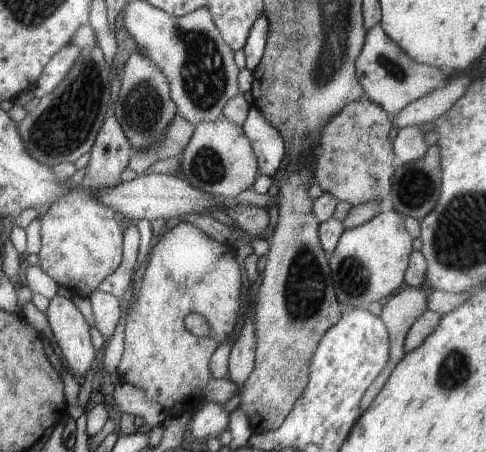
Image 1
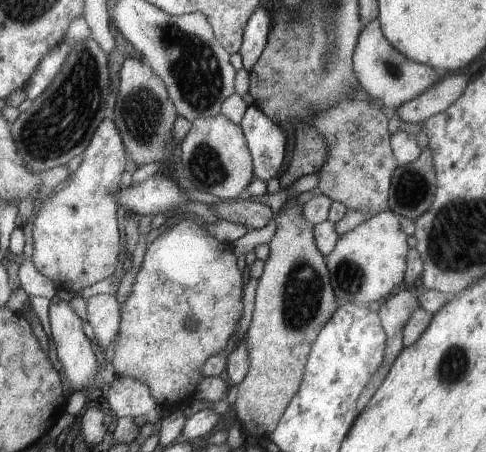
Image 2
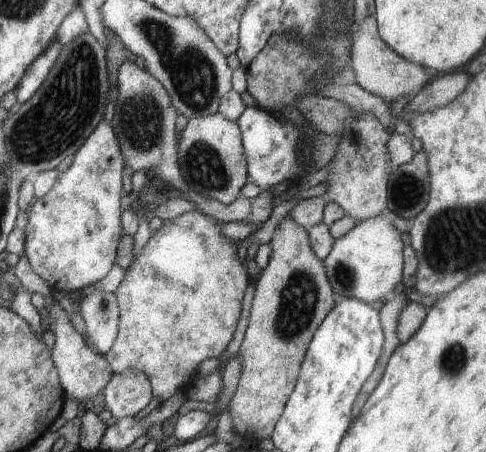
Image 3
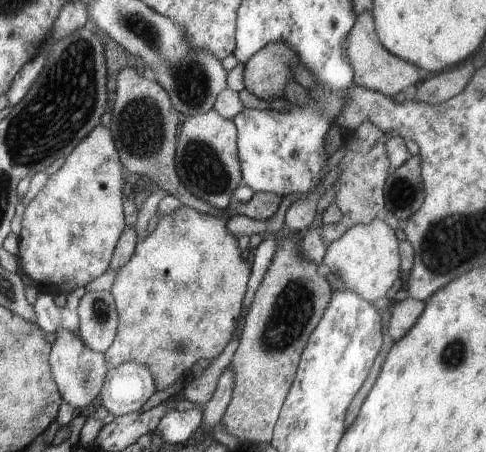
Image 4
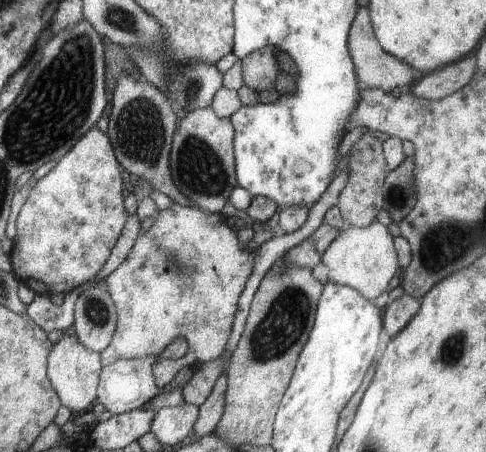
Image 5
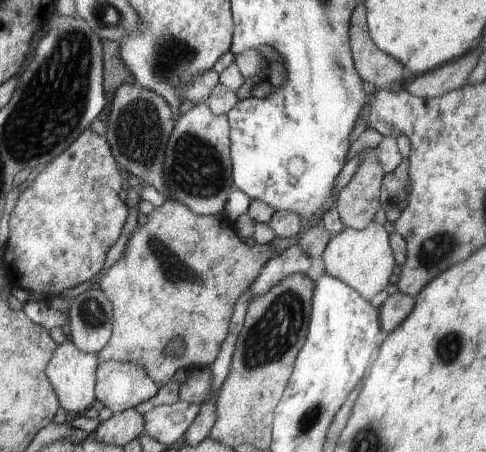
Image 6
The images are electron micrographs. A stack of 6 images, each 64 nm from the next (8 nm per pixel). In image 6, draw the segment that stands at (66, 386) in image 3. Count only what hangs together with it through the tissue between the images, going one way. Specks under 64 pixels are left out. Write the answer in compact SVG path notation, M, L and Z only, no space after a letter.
M66 337L64 342L57 344L53 349L51 358L47 361L45 376L47 376L56 397L58 405L67 412L81 412L85 408L90 408L91 402L95 400L94 384L95 369L99 364L96 353L88 353L79 350Z

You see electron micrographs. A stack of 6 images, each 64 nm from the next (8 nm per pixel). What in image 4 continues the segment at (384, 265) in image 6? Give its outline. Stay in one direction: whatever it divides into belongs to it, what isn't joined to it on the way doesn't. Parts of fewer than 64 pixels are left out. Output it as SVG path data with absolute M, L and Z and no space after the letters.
M375 217L365 224L351 224L339 238L330 242L321 262L330 270L326 277L330 287L335 291L350 291L370 303L385 297L400 270L399 241L393 231L383 219Z

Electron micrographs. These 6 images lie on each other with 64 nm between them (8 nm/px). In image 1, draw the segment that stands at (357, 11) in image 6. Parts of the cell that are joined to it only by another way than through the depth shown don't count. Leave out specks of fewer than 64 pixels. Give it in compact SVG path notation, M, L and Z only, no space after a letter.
M379 23L366 30L362 50L354 62L354 73L364 96L378 104L389 117L396 115L415 99L425 96L448 78L438 68L415 62L383 32Z

